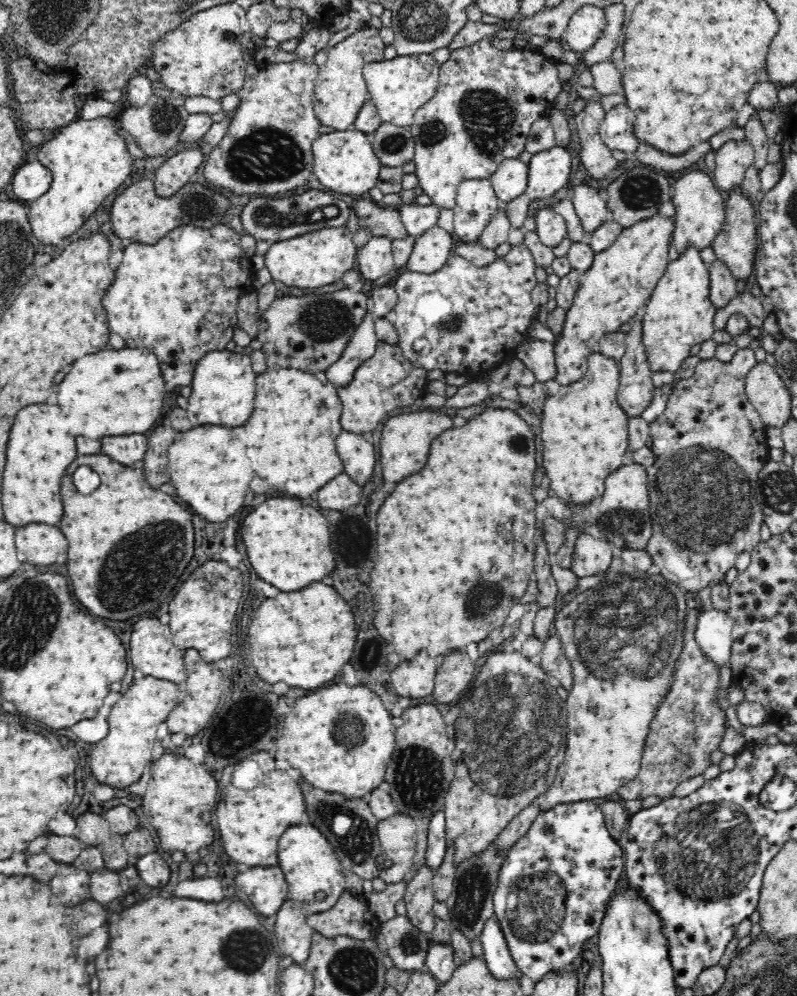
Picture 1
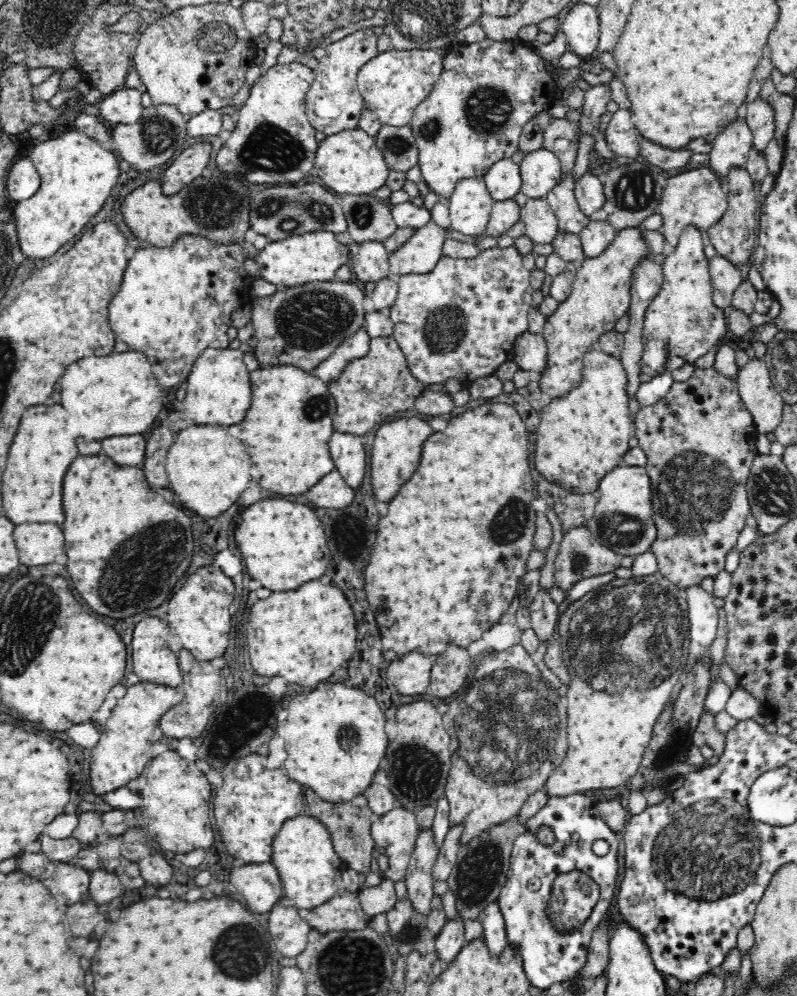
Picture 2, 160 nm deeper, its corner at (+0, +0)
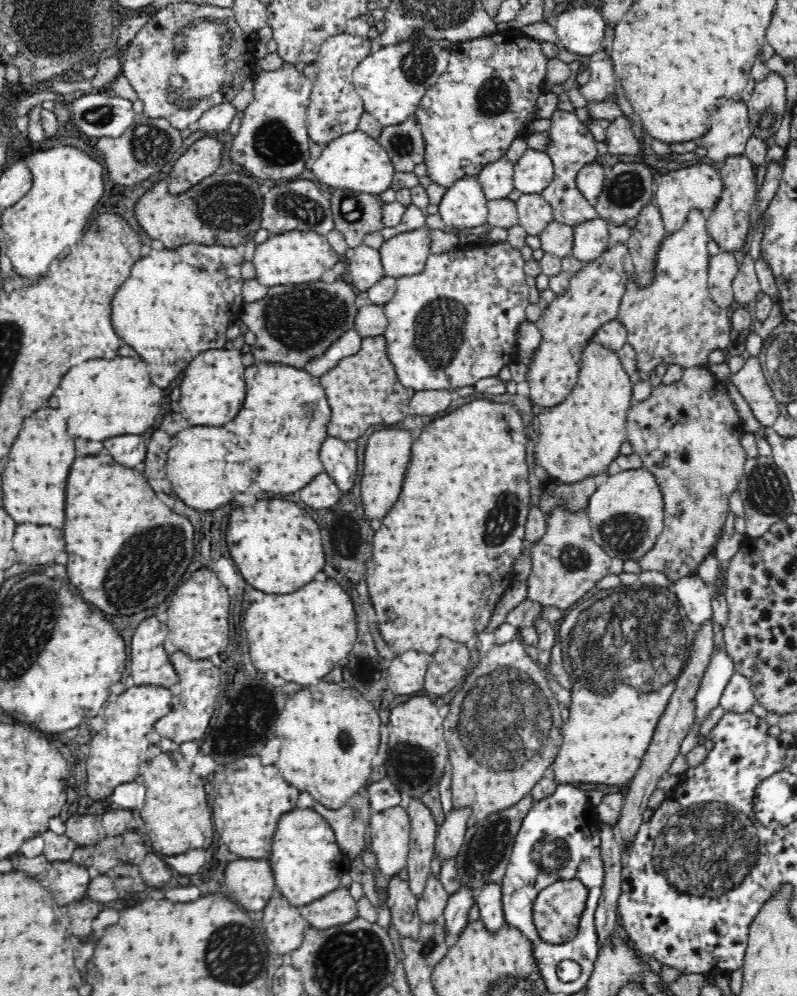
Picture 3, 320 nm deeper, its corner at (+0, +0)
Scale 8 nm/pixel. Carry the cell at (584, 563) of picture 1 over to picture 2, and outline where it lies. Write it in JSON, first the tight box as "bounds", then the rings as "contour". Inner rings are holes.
{"bounds":[553,526,621,592],"contour":[[[587,526],[573,527],[564,530],[564,536],[554,558],[553,583],[556,587],[568,592],[576,582],[583,578],[600,576],[606,573],[615,573],[621,567],[621,556],[604,548],[597,542],[597,538],[589,532]]]}

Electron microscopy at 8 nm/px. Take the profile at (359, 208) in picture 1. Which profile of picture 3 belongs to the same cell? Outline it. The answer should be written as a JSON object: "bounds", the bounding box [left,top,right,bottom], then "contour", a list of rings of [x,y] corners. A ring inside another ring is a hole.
{"bounds":[330,188,382,248],"contour":[[[331,188],[330,212],[335,229],[341,232],[349,248],[363,244],[364,236],[382,230],[382,199],[346,188]]]}

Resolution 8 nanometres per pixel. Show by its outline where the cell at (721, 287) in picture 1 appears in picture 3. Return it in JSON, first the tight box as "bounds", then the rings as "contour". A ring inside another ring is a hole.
{"bounds":[708,251,738,309],"contour":[[[728,251],[709,258],[708,294],[720,308],[727,309],[735,300],[733,280],[738,268],[736,258]]]}

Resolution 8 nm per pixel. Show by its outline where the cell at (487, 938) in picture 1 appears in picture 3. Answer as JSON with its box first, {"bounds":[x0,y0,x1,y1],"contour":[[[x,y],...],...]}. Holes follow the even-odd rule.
{"bounds":[475,882,505,932],"contour":[[[488,882],[476,891],[475,903],[479,907],[479,918],[490,932],[496,932],[505,922],[502,904],[501,882]]]}

